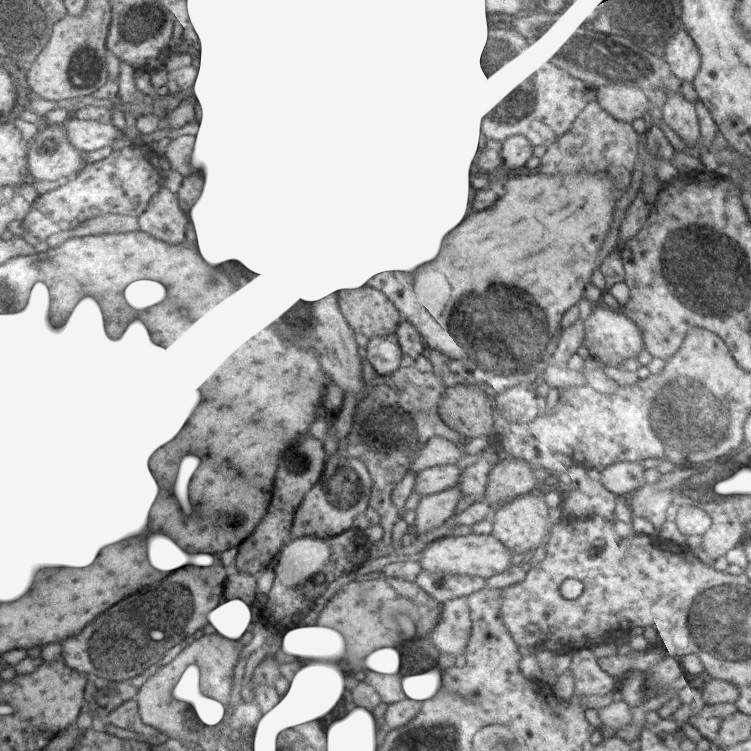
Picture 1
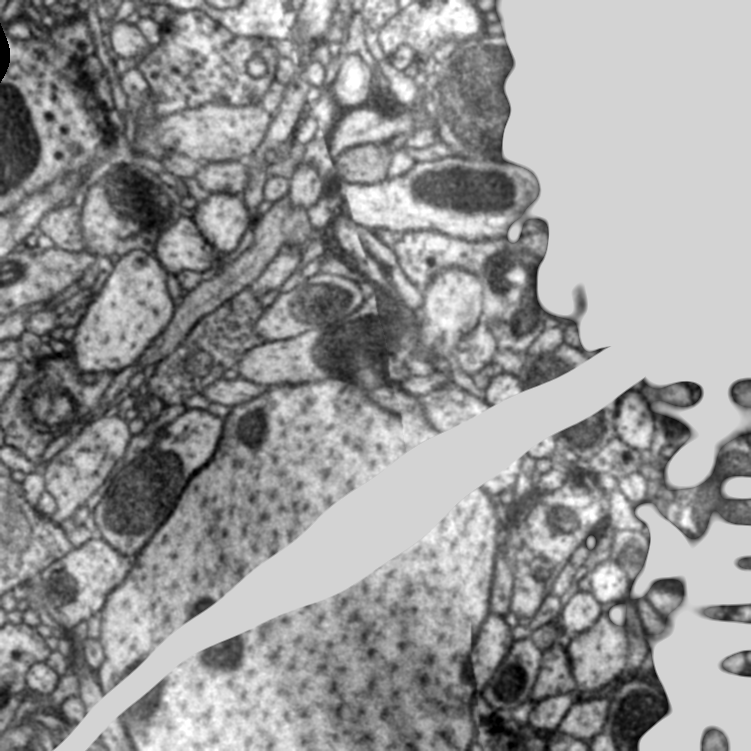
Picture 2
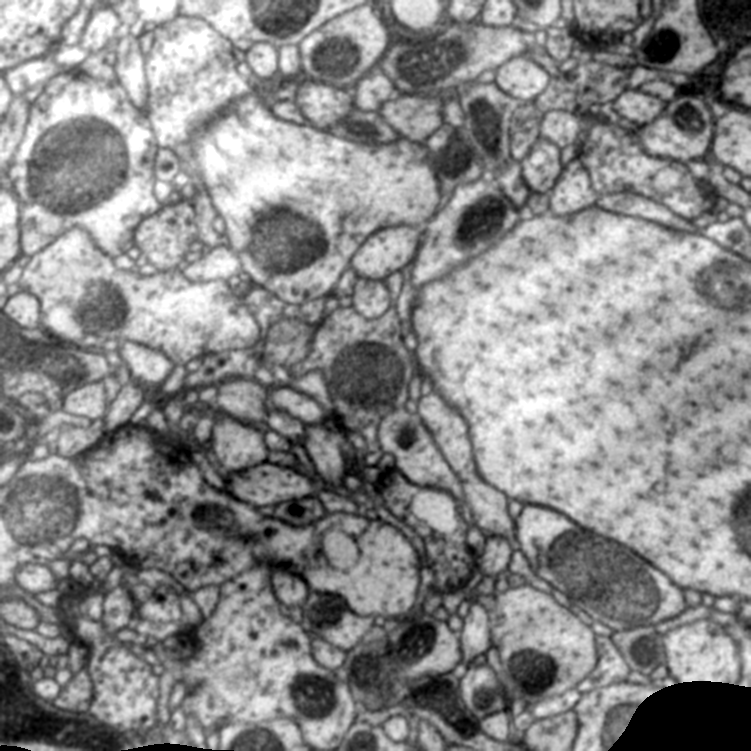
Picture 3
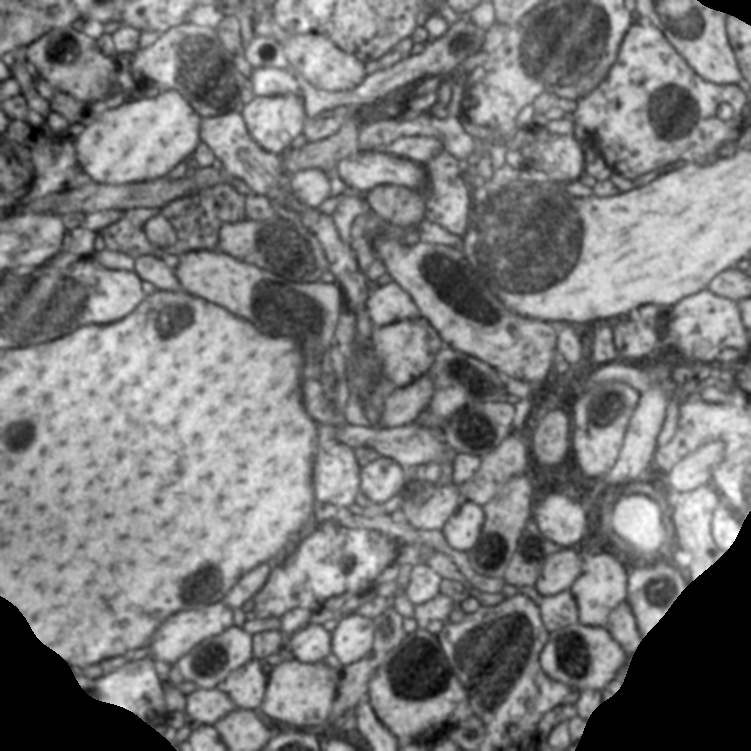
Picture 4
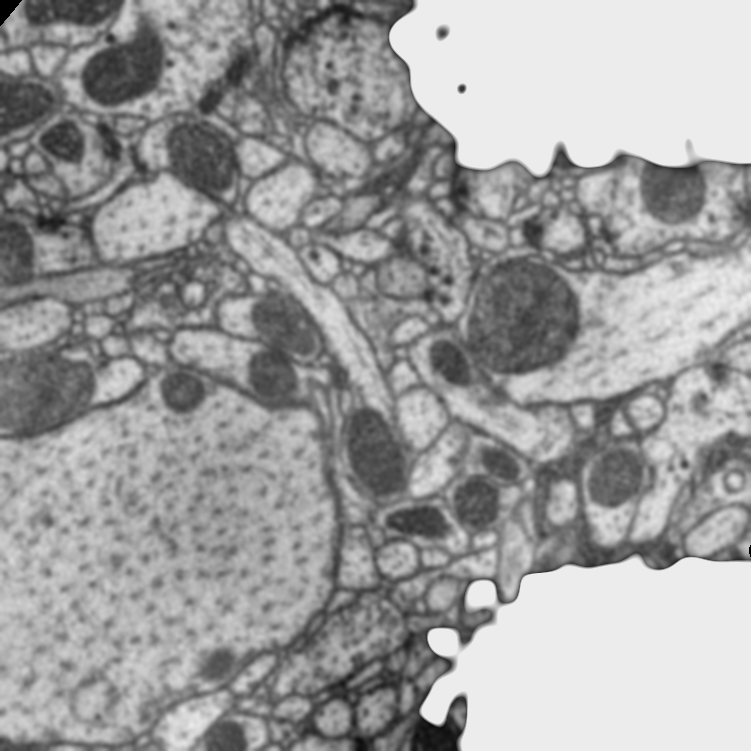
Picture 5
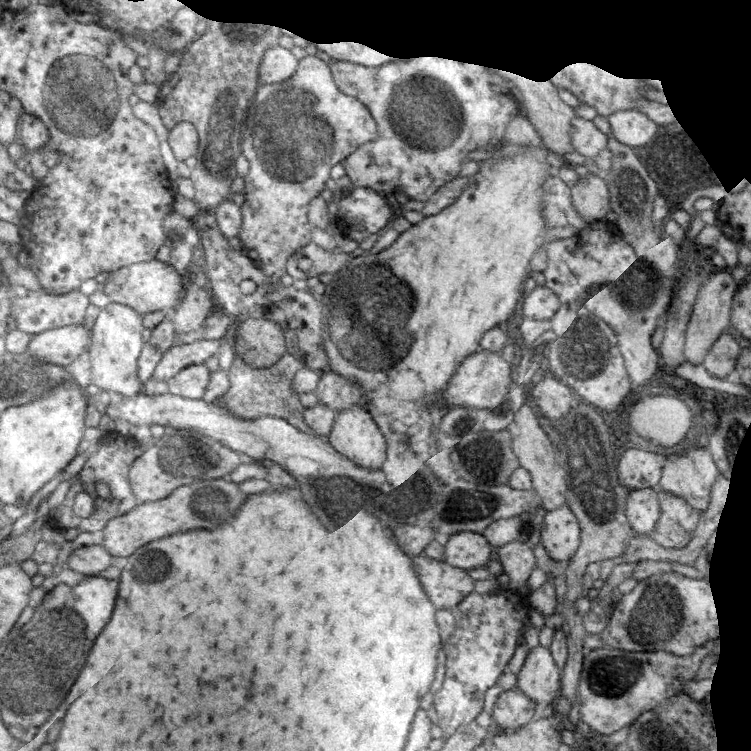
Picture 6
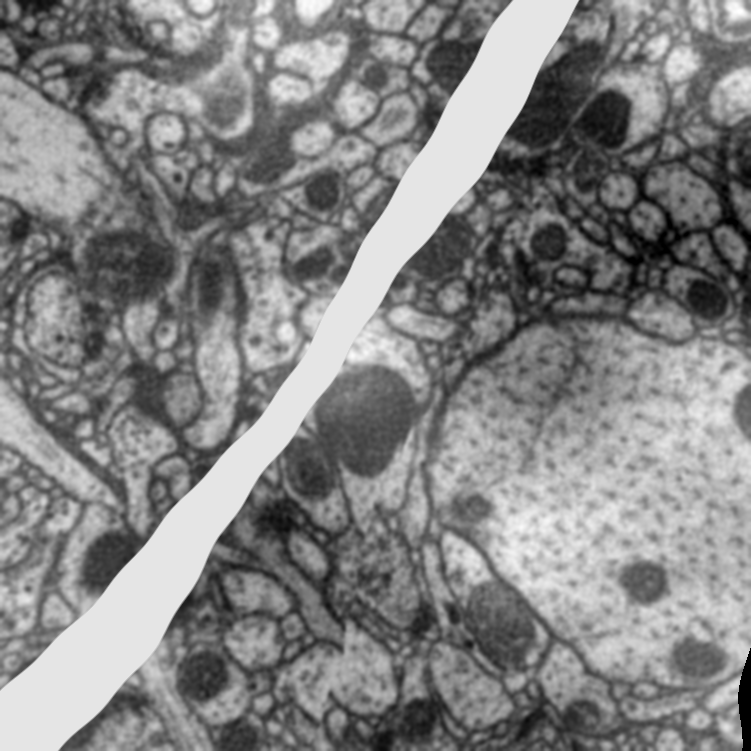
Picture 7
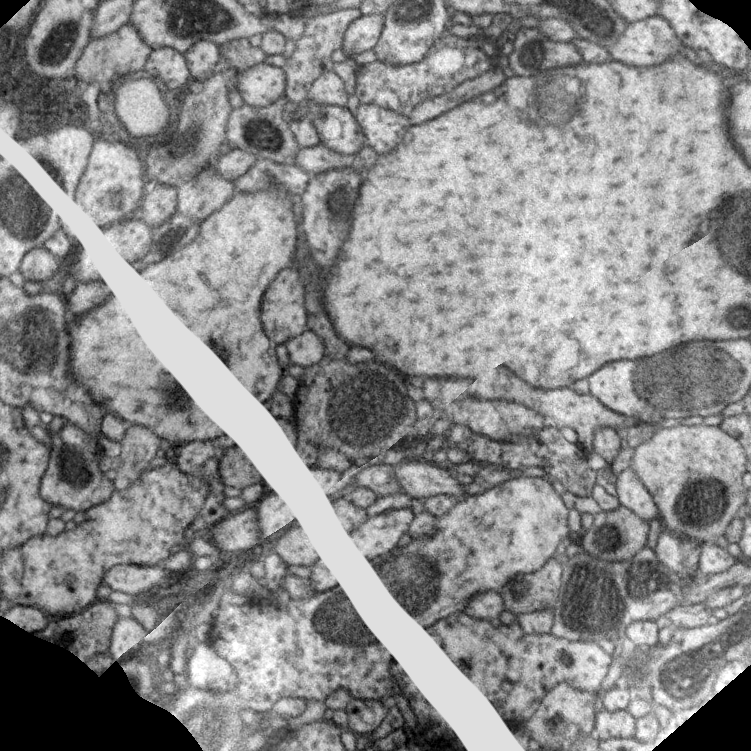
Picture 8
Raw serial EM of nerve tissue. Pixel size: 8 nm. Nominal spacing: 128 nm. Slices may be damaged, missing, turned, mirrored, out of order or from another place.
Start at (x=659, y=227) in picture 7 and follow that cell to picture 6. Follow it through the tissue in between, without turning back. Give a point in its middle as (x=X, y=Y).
(x=512, y=710)

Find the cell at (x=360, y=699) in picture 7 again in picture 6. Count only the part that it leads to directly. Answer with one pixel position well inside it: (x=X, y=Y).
(x=34, y=442)

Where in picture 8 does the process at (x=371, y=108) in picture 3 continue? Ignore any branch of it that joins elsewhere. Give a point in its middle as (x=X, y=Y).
(x=160, y=205)

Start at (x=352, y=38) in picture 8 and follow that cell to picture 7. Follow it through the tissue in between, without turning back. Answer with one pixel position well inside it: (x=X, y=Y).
(x=618, y=191)

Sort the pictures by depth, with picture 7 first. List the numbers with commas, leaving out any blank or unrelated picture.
7, 2, 4, 5, 6, 1, 3, 8

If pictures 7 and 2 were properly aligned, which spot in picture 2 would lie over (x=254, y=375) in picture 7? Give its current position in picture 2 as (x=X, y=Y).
(x=392, y=240)

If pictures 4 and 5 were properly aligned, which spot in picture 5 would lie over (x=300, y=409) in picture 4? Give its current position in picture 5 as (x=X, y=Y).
(x=308, y=489)

